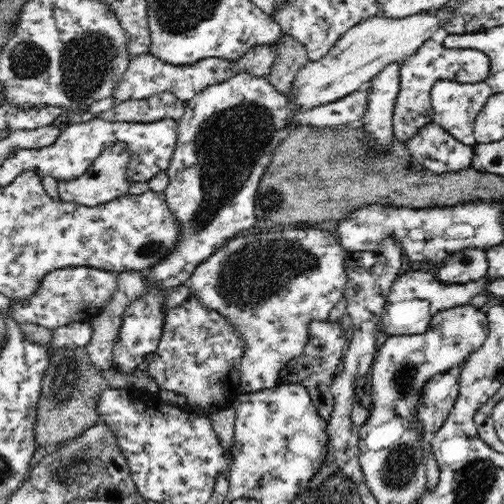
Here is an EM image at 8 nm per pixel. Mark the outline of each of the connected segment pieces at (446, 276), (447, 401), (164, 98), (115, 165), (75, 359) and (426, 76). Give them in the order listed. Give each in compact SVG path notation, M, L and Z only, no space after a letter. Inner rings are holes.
M462 249L443 260L438 279L442 280L442 283L462 284L480 280L487 276L488 266L492 259L484 249Z
M462 365L430 378L423 384L417 404L417 419L424 434L438 433L459 395Z
M160 92L156 96L140 100L126 100L106 111L96 114L108 122L150 123L162 118L175 121L182 118L185 102L172 92Z
M116 142L114 146L108 146L80 176L74 179L57 180L59 198L82 206L95 207L128 194L128 188L132 184L127 171L130 156L131 152L124 142Z
M85 346L70 348L54 354L51 366L46 376L42 378L41 397L37 408L37 419L34 423L34 435L37 446L60 446L74 441L84 435L91 426L100 422L95 412L99 394L106 388L114 388L124 384L126 376L116 369L100 371L90 363Z
M431 38L425 40L400 66L400 90L393 110L393 133L406 143L418 135L426 124L432 123L431 88L438 79L450 79L462 83L486 80L490 61L486 53L472 49L446 47Z

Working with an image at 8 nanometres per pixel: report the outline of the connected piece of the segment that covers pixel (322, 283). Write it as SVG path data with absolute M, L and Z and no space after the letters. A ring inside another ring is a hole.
M312 225L305 229L289 229L280 232L254 230L229 239L221 246L221 249L218 250L216 254L204 260L204 262L199 264L196 270L194 270L190 277L190 282L192 283L192 290L194 290L192 293L194 296L198 297L200 305L220 313L220 315L234 327L236 335L242 337L242 343L245 344L243 348L244 356L242 356L242 362L240 362L239 368L239 390L242 393L261 392L264 389L274 388L278 383L278 378L280 378L282 370L284 370L293 359L301 356L302 351L304 351L309 341L310 324L313 321L326 321L332 308L344 297L344 289L347 281L345 264L348 256L349 253L345 248L340 246L336 235L326 231L323 226Z

